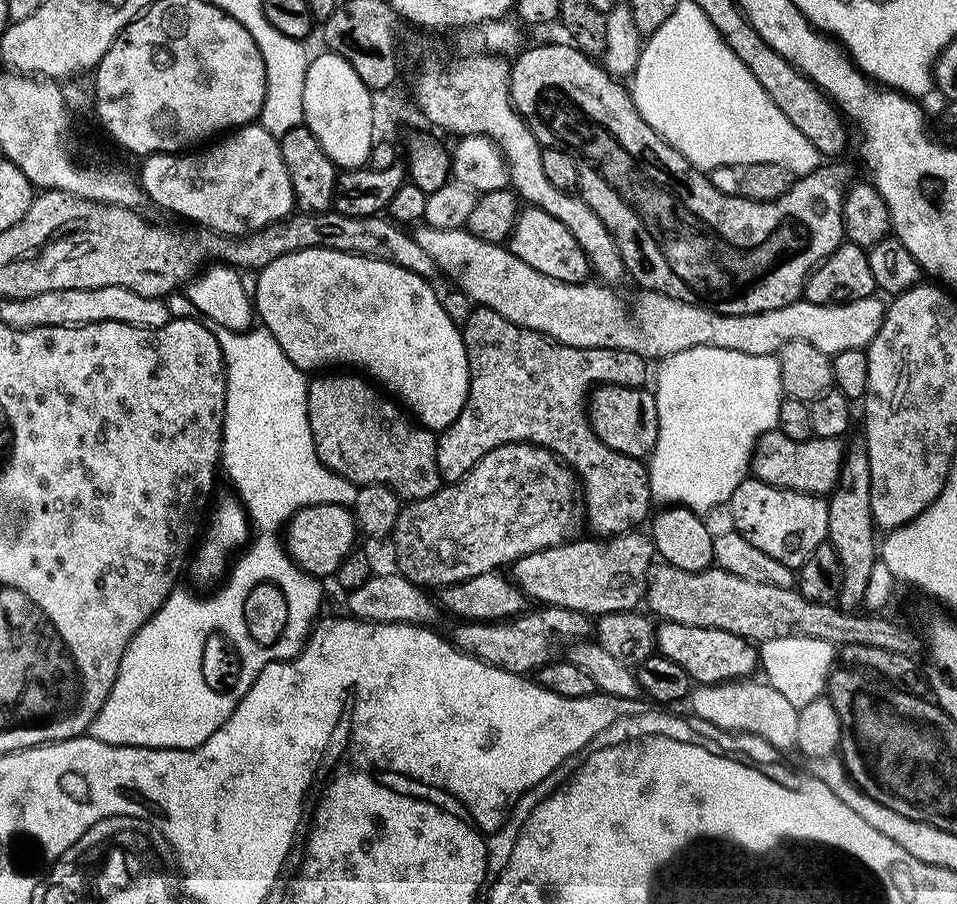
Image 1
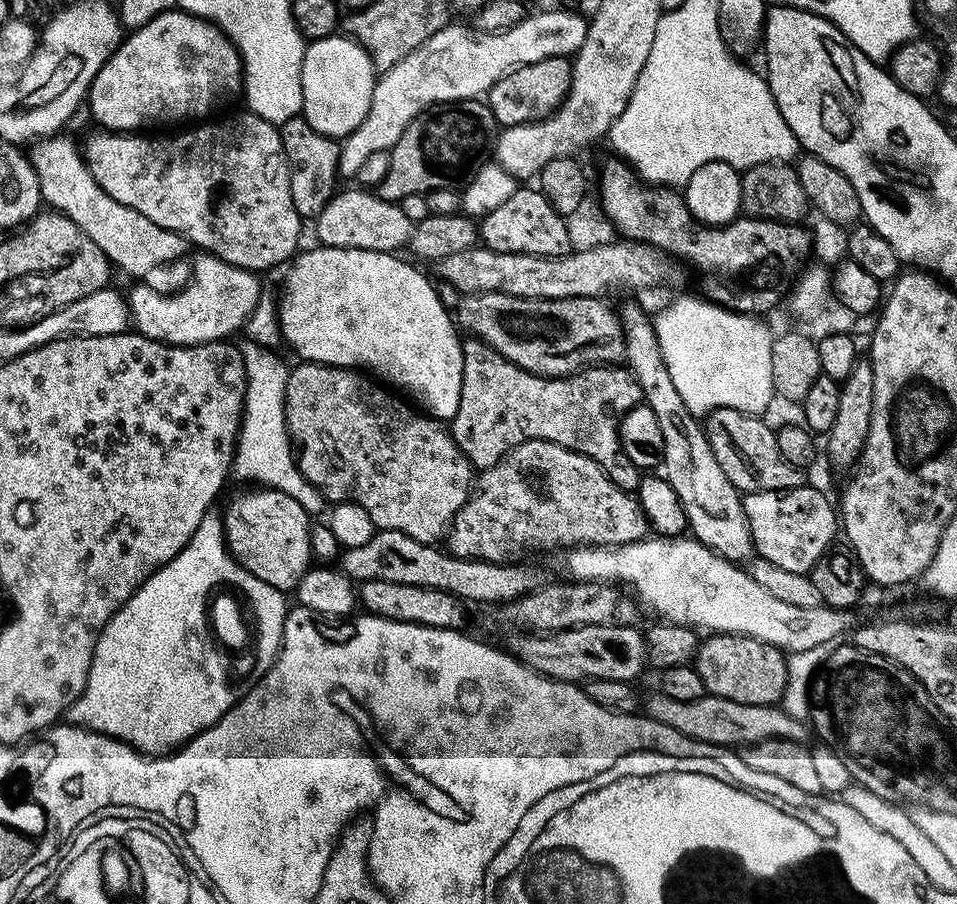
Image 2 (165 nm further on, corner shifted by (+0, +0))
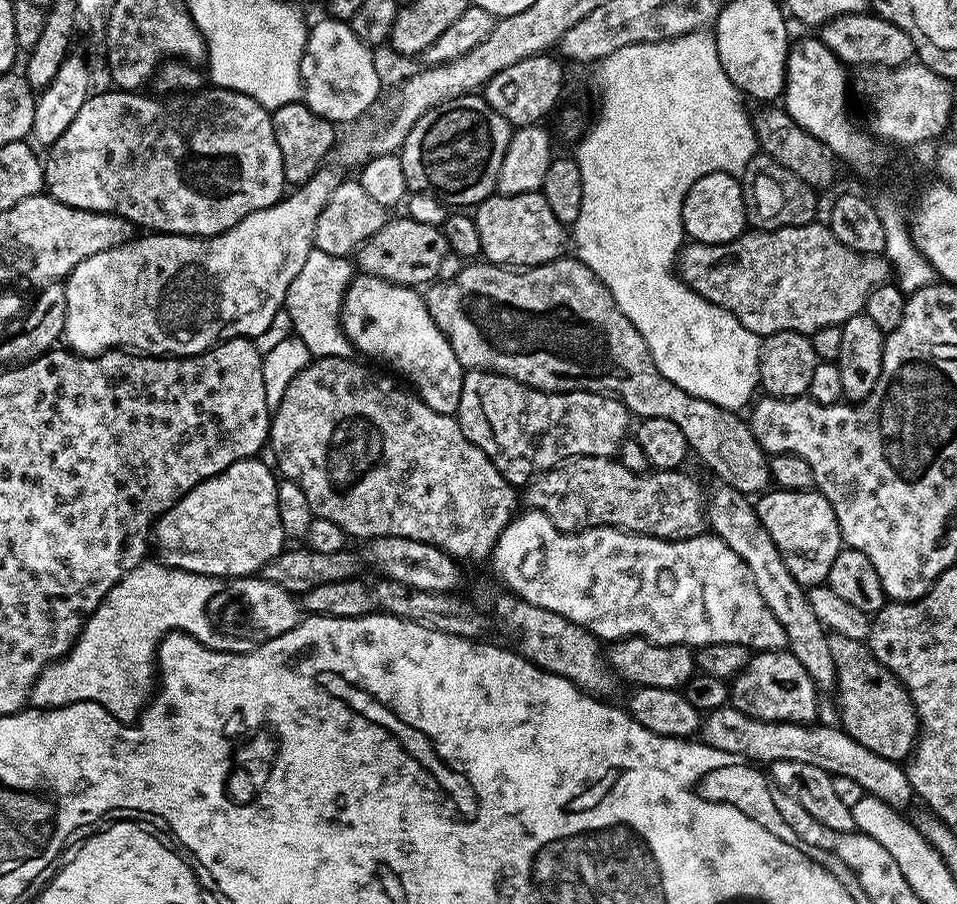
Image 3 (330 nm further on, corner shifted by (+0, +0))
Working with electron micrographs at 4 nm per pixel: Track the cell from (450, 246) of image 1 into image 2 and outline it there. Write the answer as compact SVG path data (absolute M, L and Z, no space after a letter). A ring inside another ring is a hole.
M352 186L349 192L337 191L314 221L316 236L321 245L326 247L353 248L395 253L396 248L403 249L412 237L413 222L402 214L399 203L384 200L372 190L361 190Z

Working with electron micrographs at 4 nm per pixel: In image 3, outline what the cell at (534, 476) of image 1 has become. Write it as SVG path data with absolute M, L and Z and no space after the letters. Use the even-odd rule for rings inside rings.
M577 456L528 481L522 492L529 509L544 512L563 532L588 528L621 528L659 540L689 540L706 532L706 492L684 470L626 470L619 459Z

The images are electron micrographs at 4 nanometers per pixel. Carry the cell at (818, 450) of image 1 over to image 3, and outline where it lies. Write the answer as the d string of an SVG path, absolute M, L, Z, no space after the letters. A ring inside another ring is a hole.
M565 254L559 260L551 260L533 268L522 268L519 270L511 266L501 266L487 262L468 262L465 263L464 269L458 274L458 278L450 278L450 282L433 283L423 293L423 297L426 306L430 310L430 314L434 318L434 322L438 326L438 330L442 330L442 334L450 342L450 346L454 350L458 362L464 369L496 372L500 376L509 376L510 379L517 380L520 384L525 384L527 388L537 388L539 392L602 392L614 396L628 407L628 411L633 417L670 418L670 422L675 422L678 425L678 430L682 430L682 434L686 434L686 442L689 449L694 453L694 456L697 456L717 476L715 479L719 483L728 484L734 490L745 494L753 494L752 492L760 494L769 487L772 479L772 475L768 469L769 453L765 452L764 447L754 438L752 427L749 426L747 419L743 415L740 417L740 414L737 414L731 408L723 408L714 402L706 402L706 398L692 396L686 390L674 386L674 382L666 379L658 370L658 366L654 362L654 358L650 354L650 350L646 346L642 334L638 334L634 322L630 322L620 313L618 302L614 302L610 290L606 290L606 286L580 259Z

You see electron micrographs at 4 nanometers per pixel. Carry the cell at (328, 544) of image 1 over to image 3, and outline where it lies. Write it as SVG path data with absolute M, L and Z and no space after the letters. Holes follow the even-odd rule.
M249 458L247 460L239 460L234 462L226 470L222 470L218 475L211 476L210 479L204 480L198 486L194 486L194 490L190 490L183 498L176 503L175 508L166 510L160 515L159 520L154 525L154 544L160 547L159 559L167 564L170 568L181 568L187 572L194 574L202 574L203 576L212 576L219 578L235 578L237 576L251 576L259 573L263 568L270 563L275 556L280 552L285 551L286 537L282 530L282 521L278 519L278 494L276 486L278 483L277 477L274 475L273 469L260 461L260 458Z

